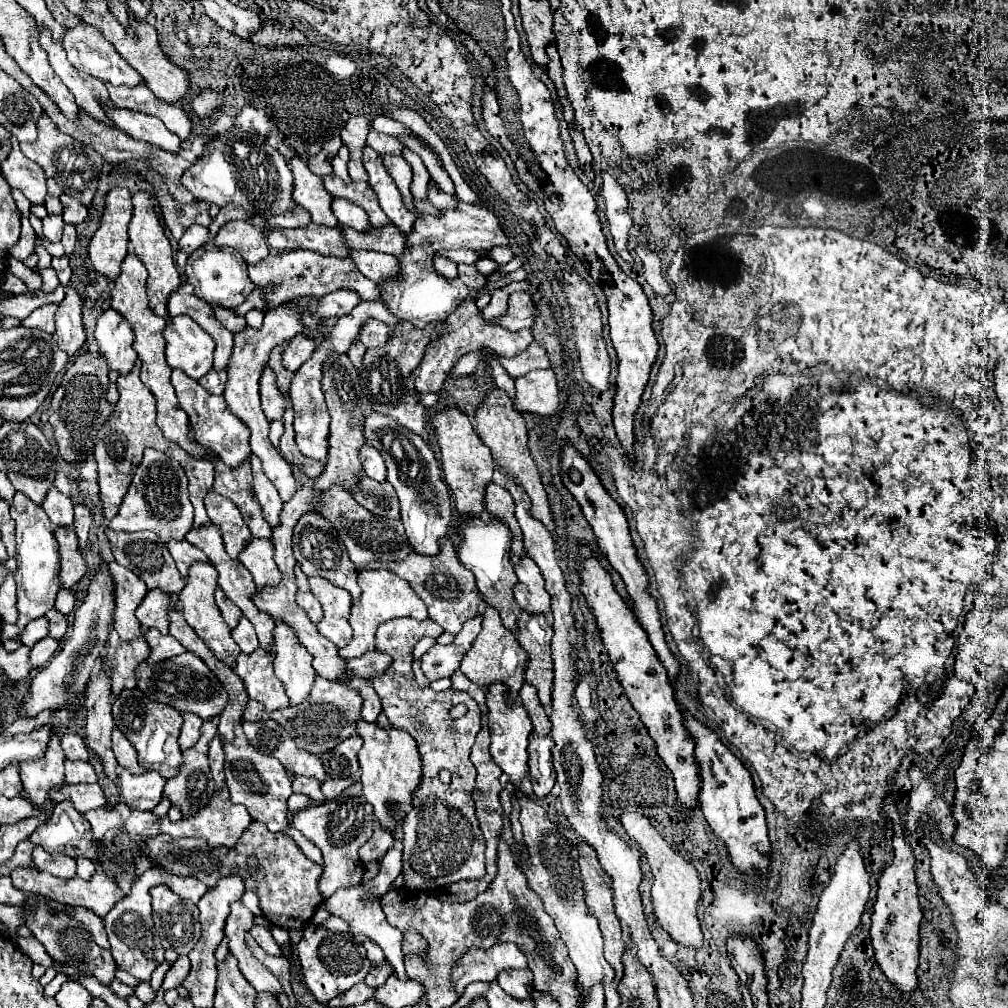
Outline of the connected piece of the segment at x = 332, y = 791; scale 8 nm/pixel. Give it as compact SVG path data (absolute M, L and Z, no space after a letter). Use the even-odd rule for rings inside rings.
M327 779L323 785L321 785L321 791L327 799L335 799L343 789L347 789L353 781L351 779Z

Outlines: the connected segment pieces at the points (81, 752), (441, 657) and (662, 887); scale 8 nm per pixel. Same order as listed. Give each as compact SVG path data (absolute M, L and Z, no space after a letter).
M65 735L61 739L61 747L63 747L67 759L79 759L79 761L89 759L89 751L87 751L85 741L83 741L81 735Z
M477 615L463 623L463 629L455 635L455 641L451 645L431 647L421 657L421 665L423 665L427 679L435 681L439 677L451 677L451 673L455 673L459 669L463 655L471 649L479 631L481 631L481 617Z
M623 813L621 825L627 831L627 835L637 843L639 851L645 853L645 857L651 865L651 873L653 873L651 899L653 899L655 915L657 915L661 927L679 945L693 947L693 949L703 947L703 931L701 931L699 917L697 917L697 903L701 897L701 881L687 881L687 865L671 865L671 847L655 831L655 827L649 823L647 817L643 817L639 813Z

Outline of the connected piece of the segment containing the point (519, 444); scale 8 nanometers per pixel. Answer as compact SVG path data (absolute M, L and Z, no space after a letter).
M499 387L489 389L485 401L481 405L477 405L475 431L479 433L483 443L491 449L493 459L495 459L497 467L501 469L501 473L515 475L519 479L519 483L525 487L527 495L531 497L531 515L535 515L539 521L543 521L543 525L549 531L555 531L555 523L551 519L551 507L549 507L549 501L547 501L547 493L545 493L545 487L541 485L539 469L535 467L535 463L531 459L531 453L529 453L529 447L527 447L525 421L523 421L521 413L513 409L511 397L503 389L499 389Z

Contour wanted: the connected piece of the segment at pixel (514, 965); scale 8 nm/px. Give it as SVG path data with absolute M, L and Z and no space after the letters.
M499 941L491 949L471 947L451 973L451 981L461 995L473 981L493 981L503 969L527 969L527 959L515 943Z

